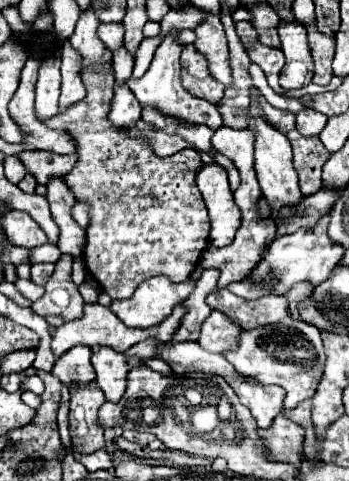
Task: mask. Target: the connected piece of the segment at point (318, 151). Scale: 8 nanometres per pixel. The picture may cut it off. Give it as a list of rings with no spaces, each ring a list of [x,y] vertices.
[[[290,131],[286,137],[290,137],[294,149],[294,165],[300,177],[300,189],[308,197],[322,187],[322,165],[326,163],[326,157],[330,157],[330,151],[318,137],[302,137],[298,131]]]

